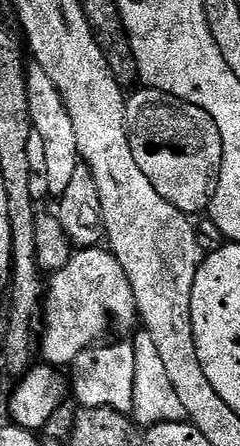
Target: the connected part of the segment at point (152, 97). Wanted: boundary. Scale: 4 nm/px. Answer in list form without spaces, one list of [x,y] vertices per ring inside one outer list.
[[[140,88],[136,92],[133,98],[131,95],[127,99],[124,111],[128,122],[130,152],[134,152],[138,168],[142,168],[150,184],[158,188],[158,196],[162,196],[162,200],[174,204],[174,208],[189,216],[203,215],[214,196],[214,188],[222,172],[222,132],[218,132],[218,124],[214,124],[210,112],[202,112],[198,104],[178,100],[178,96],[173,94],[151,88]]]

